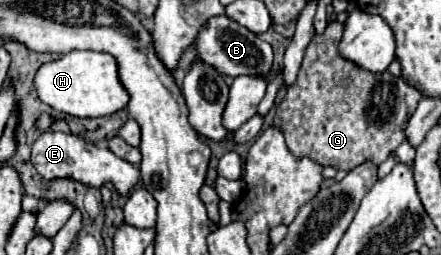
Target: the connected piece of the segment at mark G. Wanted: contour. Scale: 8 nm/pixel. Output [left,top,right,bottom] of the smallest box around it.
[274,23,420,171]

